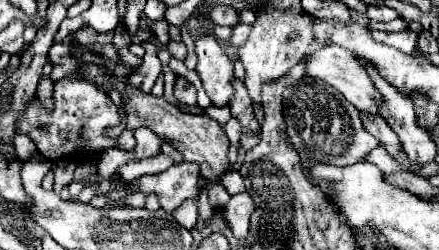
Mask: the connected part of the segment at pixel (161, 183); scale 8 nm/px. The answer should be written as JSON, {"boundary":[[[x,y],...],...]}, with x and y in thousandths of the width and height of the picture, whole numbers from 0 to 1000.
{"boundary":[[[415,648],[405,664],[387,664],[378,688],[364,688],[351,704],[319,704],[296,736],[305,752],[319,752],[333,776],[355,768],[364,792],[364,824],[378,848],[392,848],[415,816],[415,800],[451,792],[456,776],[451,696],[456,696],[456,672],[446,656]]]}

